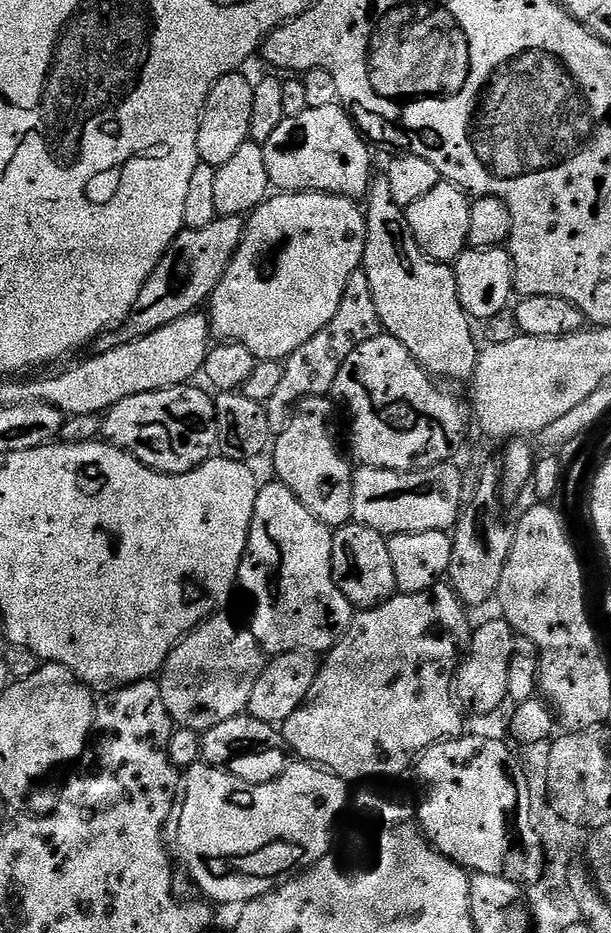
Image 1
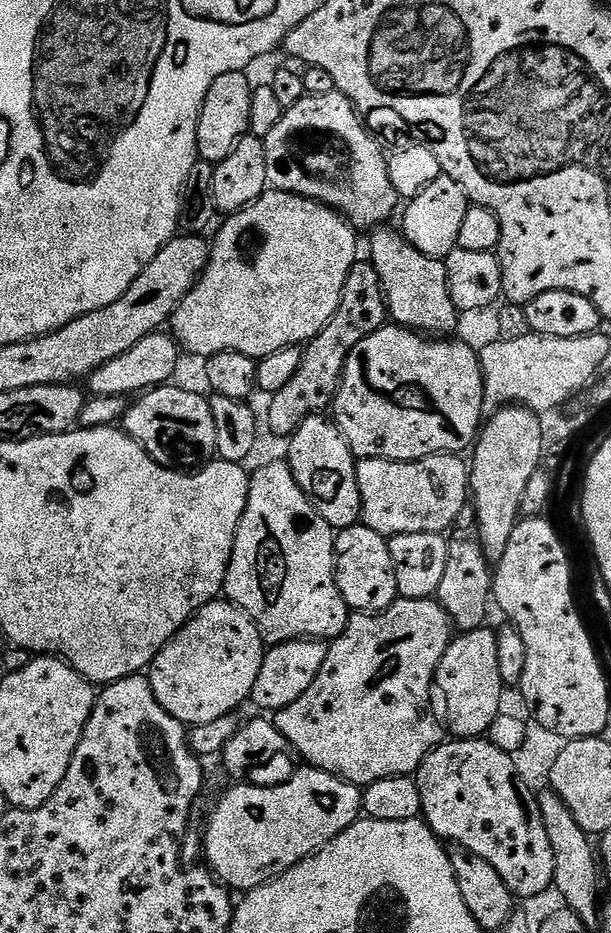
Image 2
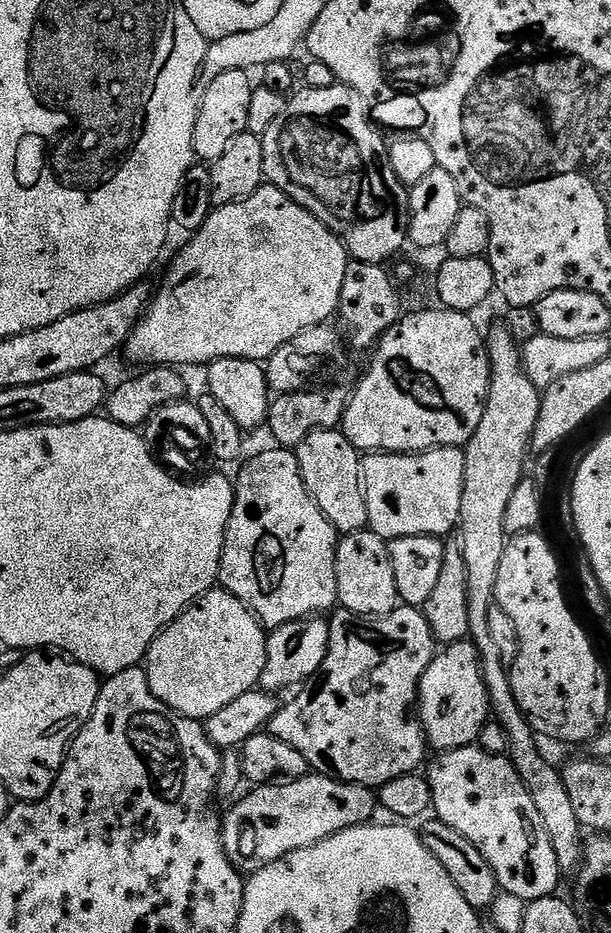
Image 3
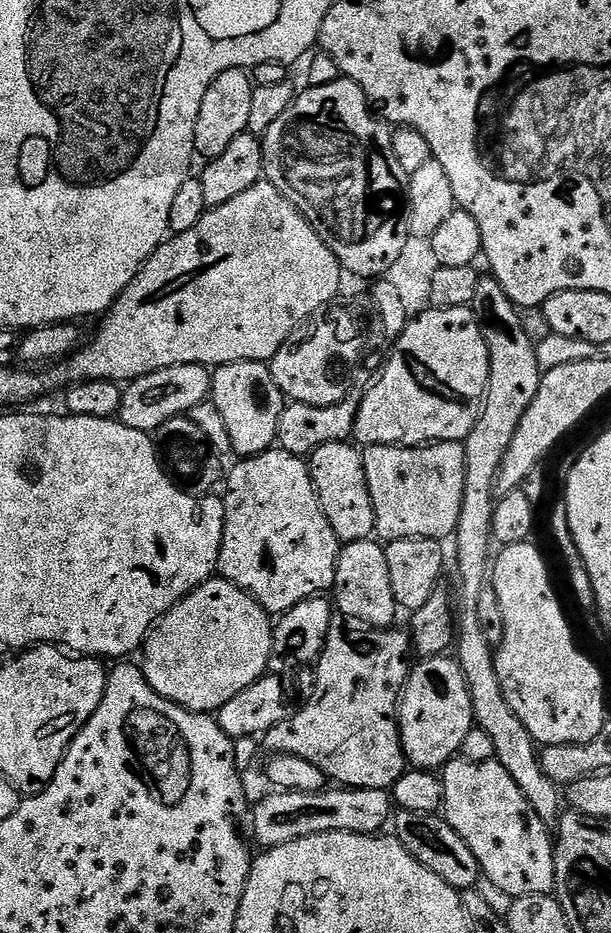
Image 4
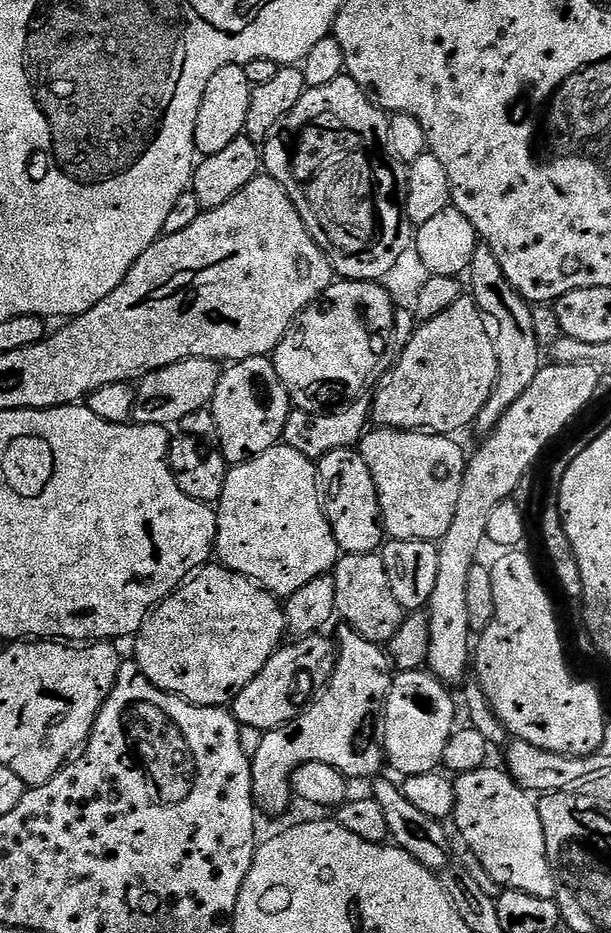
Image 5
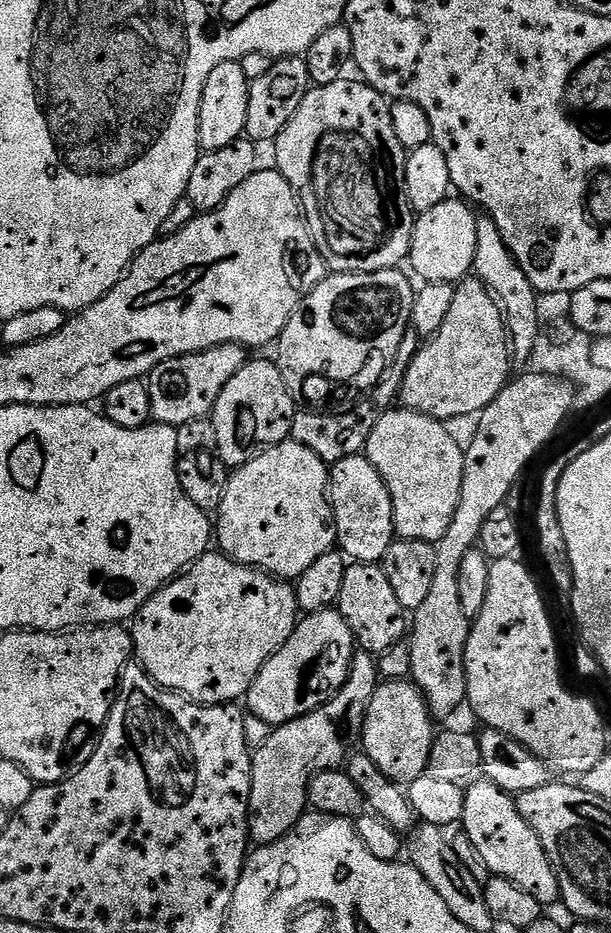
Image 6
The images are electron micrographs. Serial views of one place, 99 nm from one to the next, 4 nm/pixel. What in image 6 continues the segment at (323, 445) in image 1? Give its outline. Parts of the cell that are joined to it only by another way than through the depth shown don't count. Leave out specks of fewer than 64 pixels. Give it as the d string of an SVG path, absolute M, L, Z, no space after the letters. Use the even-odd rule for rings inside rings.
M367 455L342 458L342 462L331 465L328 473L328 502L332 505L339 551L357 564L380 564L386 550L390 550L393 540L397 539L397 534L390 490L386 490L382 474L374 470Z

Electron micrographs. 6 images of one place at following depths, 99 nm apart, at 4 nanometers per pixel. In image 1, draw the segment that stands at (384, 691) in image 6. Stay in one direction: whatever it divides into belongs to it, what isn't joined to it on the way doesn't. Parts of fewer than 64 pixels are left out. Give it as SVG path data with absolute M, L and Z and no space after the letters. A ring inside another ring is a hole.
M503 618L475 625L472 641L468 643L466 655L459 661L454 681L454 695L467 711L469 708L470 713L477 716L496 714L506 704L506 677L516 637L517 633L513 632L508 621Z

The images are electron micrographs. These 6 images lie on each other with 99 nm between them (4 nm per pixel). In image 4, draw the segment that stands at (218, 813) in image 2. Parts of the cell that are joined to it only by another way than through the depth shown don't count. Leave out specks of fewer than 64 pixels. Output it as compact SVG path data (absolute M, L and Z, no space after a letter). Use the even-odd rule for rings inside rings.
M329 787L323 792L273 791L256 808L252 816L252 828L261 849L267 850L310 834L323 832L353 832L359 836L379 833L384 823L389 823L394 812L394 801L385 790L365 788Z

